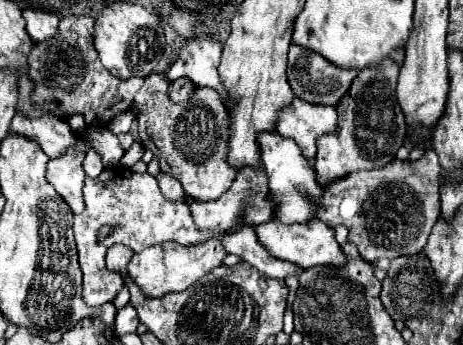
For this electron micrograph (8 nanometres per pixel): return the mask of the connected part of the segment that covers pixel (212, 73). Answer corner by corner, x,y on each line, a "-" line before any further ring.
193,38
183,44
177,62
167,72
167,82
185,76
195,86
215,88
221,94
221,98
225,98
225,90
217,74
219,58
221,44
217,42
217,38

